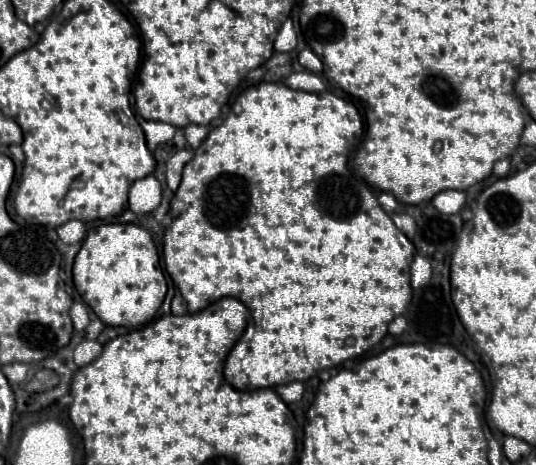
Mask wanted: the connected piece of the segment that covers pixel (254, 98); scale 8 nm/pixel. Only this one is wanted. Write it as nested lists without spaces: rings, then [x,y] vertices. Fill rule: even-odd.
[[[255,83],[243,90],[235,99],[229,117],[201,143],[195,150],[193,159],[183,169],[183,181],[171,199],[171,217],[173,223],[165,231],[163,237],[163,259],[165,269],[179,287],[188,311],[194,313],[208,307],[221,297],[235,297],[239,299],[251,313],[257,325],[257,333],[247,343],[237,343],[225,361],[223,376],[234,388],[261,389],[261,387],[277,387],[289,381],[307,381],[319,369],[335,367],[347,359],[357,359],[361,353],[377,345],[385,335],[389,323],[399,317],[409,301],[411,301],[411,275],[409,265],[415,257],[413,243],[395,227],[391,217],[381,209],[377,197],[369,189],[353,189],[353,175],[347,167],[349,153],[361,141],[364,134],[364,122],[361,113],[351,103],[339,98],[329,91],[323,93],[307,93],[289,89],[283,83]]]

